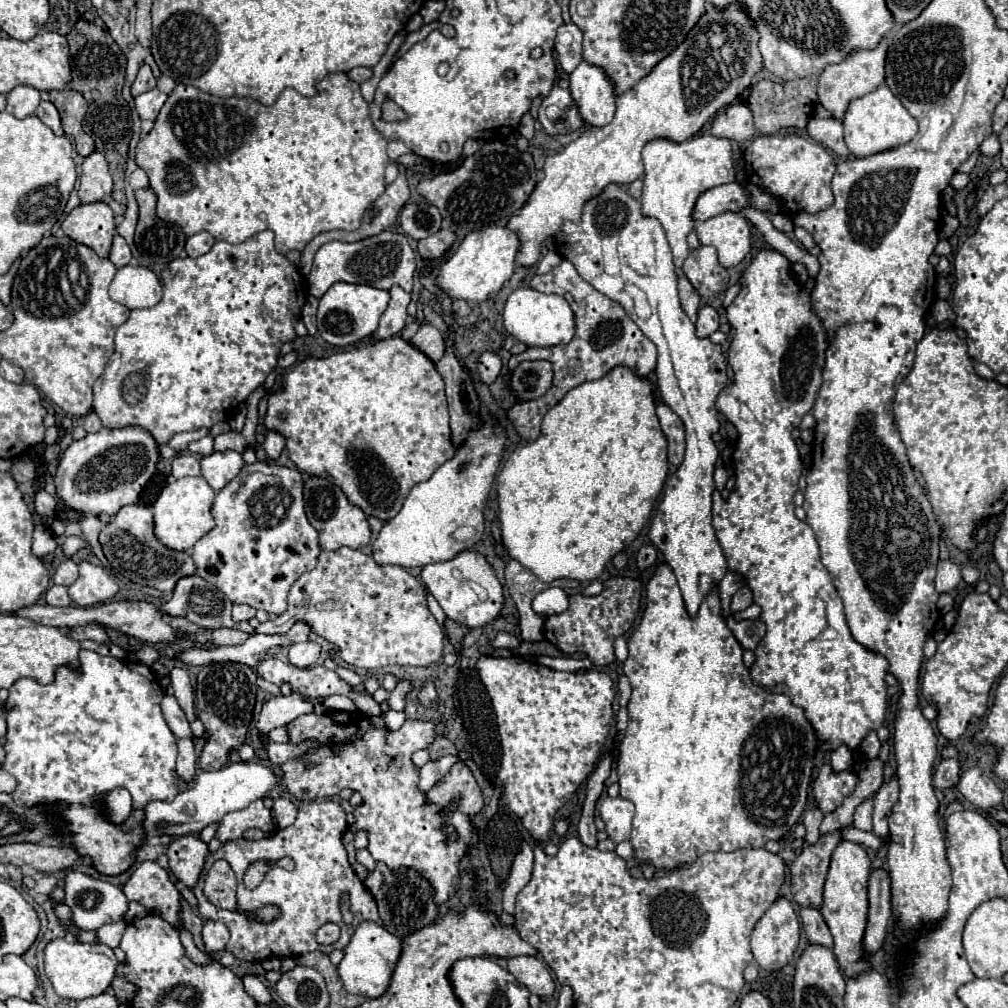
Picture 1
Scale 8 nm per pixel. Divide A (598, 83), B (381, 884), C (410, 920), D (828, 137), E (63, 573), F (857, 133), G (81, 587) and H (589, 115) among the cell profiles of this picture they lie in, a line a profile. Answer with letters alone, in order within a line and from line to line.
A H
B C
D
E
F
G

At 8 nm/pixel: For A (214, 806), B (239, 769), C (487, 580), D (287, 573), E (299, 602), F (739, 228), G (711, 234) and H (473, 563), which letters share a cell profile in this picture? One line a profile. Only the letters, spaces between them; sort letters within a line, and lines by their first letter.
A B
C H
D
E
F G

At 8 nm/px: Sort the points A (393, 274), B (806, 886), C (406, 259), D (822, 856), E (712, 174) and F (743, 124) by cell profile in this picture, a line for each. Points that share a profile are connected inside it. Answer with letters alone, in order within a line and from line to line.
A C
B D
E
F

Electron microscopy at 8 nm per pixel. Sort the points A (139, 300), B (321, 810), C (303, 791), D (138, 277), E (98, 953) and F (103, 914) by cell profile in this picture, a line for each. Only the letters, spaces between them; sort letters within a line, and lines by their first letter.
A D
B
C
E
F

